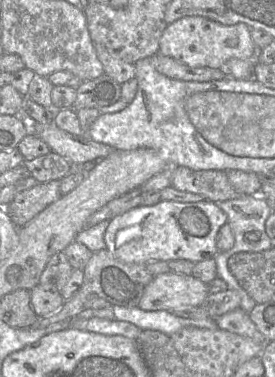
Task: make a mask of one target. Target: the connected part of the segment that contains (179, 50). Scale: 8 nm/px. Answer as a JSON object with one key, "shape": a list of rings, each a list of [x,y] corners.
{"shape":[[[203,16],[182,17],[168,24],[159,41],[158,54],[179,60],[190,67],[221,68],[229,59],[249,59],[255,44],[245,23],[224,25]]]}

